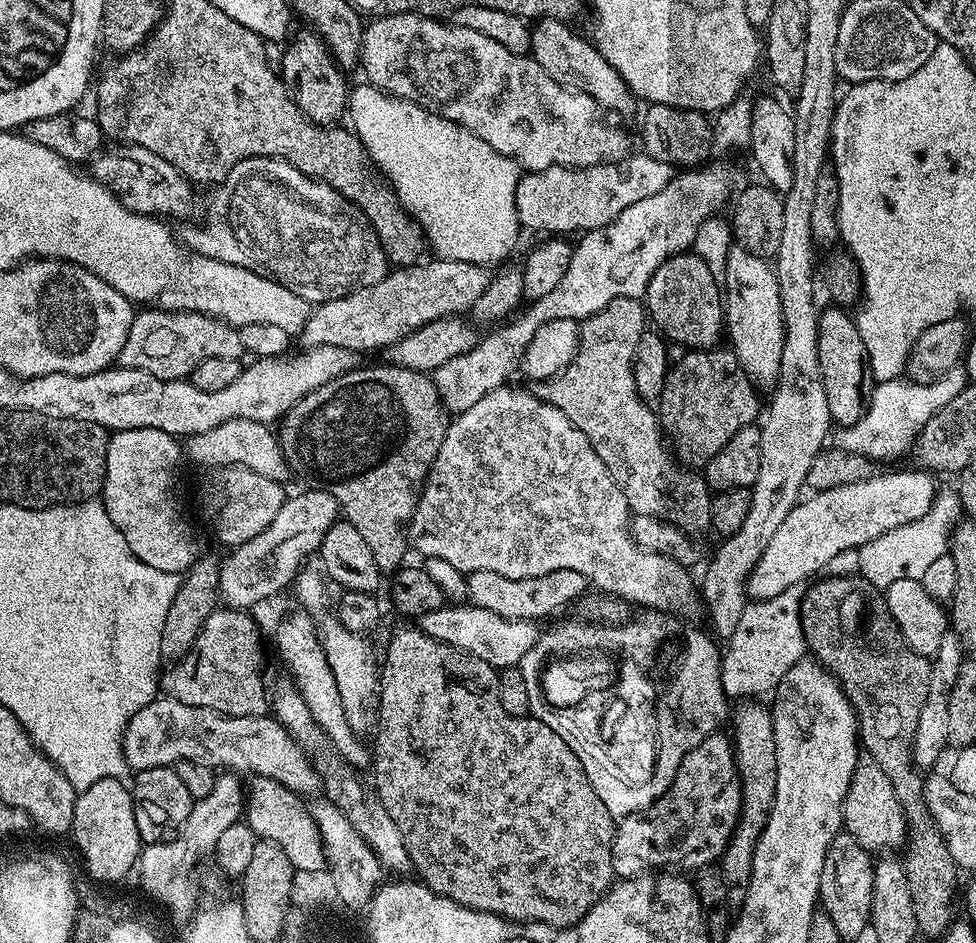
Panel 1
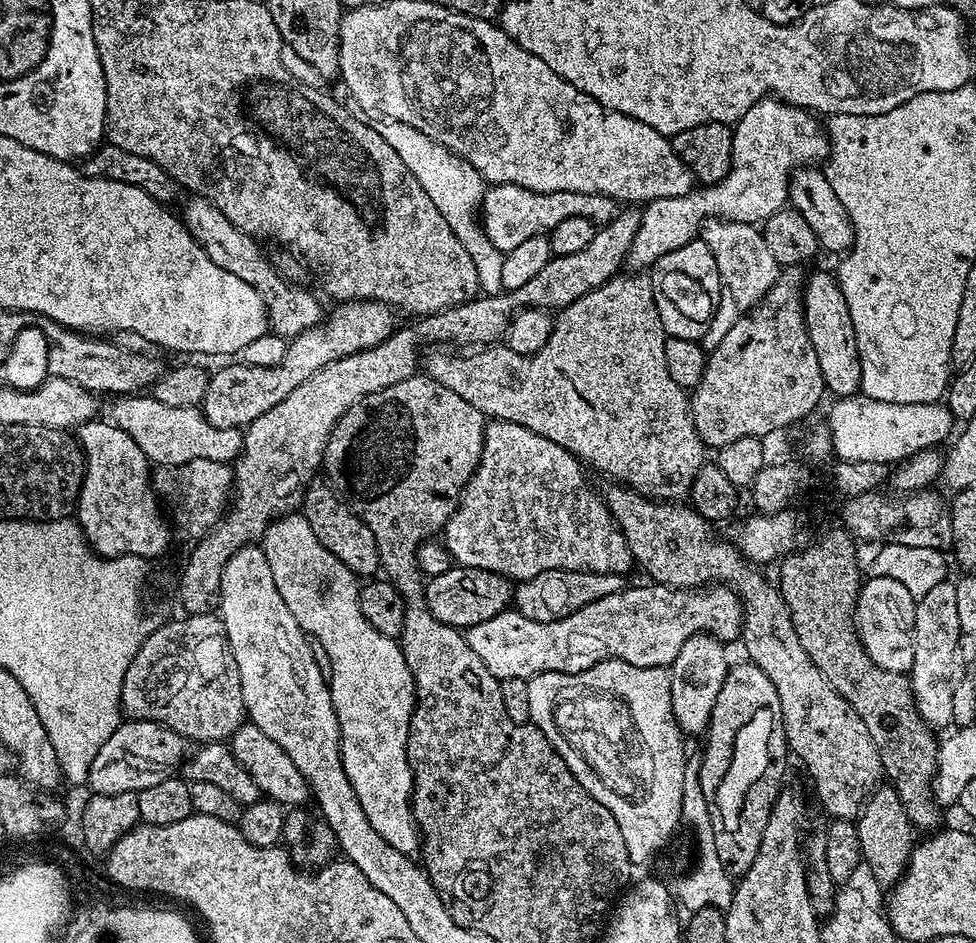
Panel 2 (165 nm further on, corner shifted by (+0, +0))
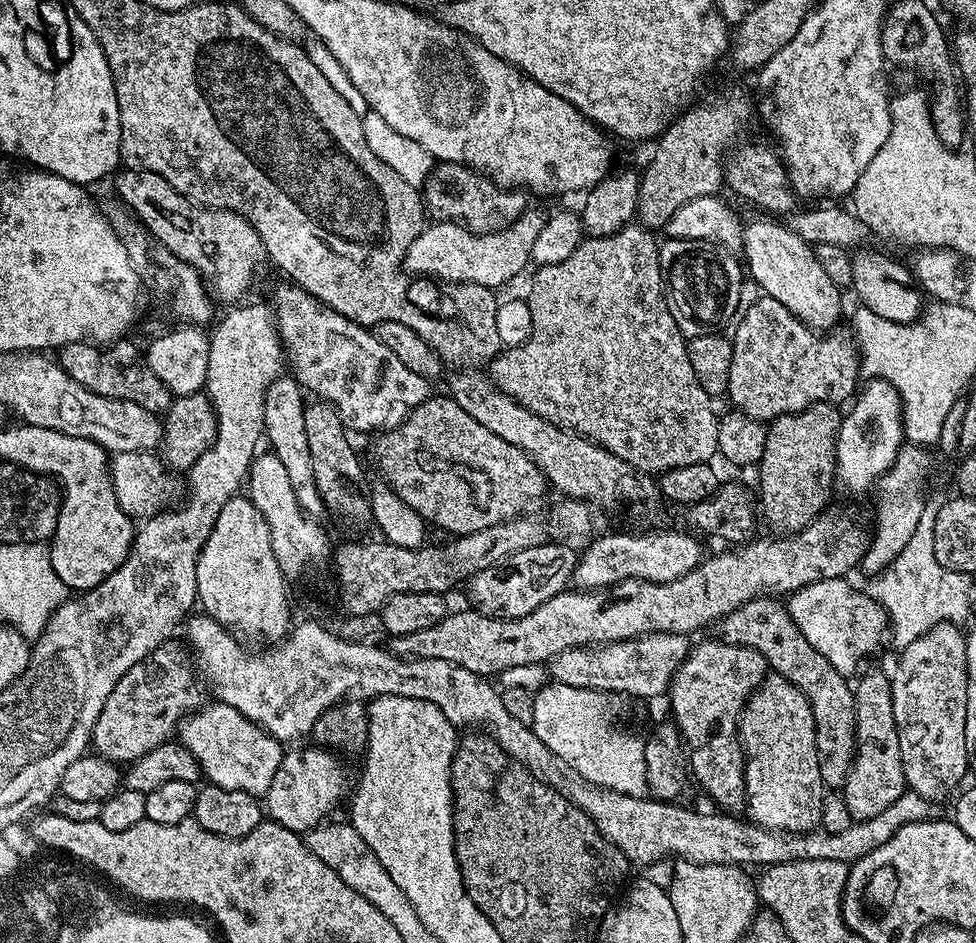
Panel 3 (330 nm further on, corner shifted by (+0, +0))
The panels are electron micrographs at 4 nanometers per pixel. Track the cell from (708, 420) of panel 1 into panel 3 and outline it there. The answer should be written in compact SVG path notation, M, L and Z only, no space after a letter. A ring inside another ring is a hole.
M765 295L759 299L743 309L744 317L742 312L735 321L736 333L730 336L732 362L726 396L732 399L731 407L755 420L771 422L812 404L840 406L843 400L851 401L858 388L856 379L862 376L857 345L827 344L819 331L805 326L782 302Z

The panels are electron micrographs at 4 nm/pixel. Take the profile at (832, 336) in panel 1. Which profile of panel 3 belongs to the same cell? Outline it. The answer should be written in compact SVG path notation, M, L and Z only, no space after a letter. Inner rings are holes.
M768 218L772 220L752 220L743 225L744 237L742 256L743 263L748 263L748 272L752 275L752 280L761 289L759 290L765 296L772 296L778 302L782 302L782 306L786 306L786 310L790 310L790 314L794 314L802 323L813 330L825 330L824 328L832 328L840 320L840 315L844 312L844 300L842 290L834 282L830 282L830 274L826 274L826 270L822 266L822 262L816 256L816 250L813 245L804 241L794 234L794 230L788 228L787 223L778 221L776 218Z

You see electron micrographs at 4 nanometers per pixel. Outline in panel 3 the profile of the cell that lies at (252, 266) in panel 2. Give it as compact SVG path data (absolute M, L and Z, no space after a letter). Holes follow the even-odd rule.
M284 282L273 294L272 300L270 299L270 312L274 317L276 332L280 335L280 343L284 346L291 375L309 393L312 391L313 397L333 404L349 433L389 432L391 428L396 428L406 420L418 405L425 404L430 398L429 381L414 374L414 370L409 370L397 358L394 350L390 350L390 346L382 346L382 342L378 342L378 338L367 327L347 320L333 308L327 308L321 300L316 300L308 292L297 288L295 284Z

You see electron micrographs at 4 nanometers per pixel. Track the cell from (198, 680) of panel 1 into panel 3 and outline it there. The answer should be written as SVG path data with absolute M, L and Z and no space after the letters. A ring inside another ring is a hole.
M165 642L160 648L155 648L145 660L138 662L110 690L110 698L106 698L106 706L102 706L102 714L98 714L98 722L94 722L91 747L104 759L113 762L131 762L142 758L150 750L169 743L177 735L182 721L189 714L201 707L200 692L196 689L198 676L190 663L190 656L173 642Z

